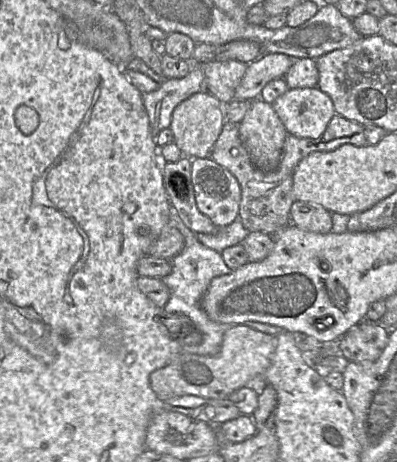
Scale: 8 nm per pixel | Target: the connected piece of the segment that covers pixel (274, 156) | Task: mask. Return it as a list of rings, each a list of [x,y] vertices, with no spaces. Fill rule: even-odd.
[[[259,97],[252,100],[238,125],[241,142],[252,164],[264,172],[274,171],[281,161],[289,133],[272,105]]]

